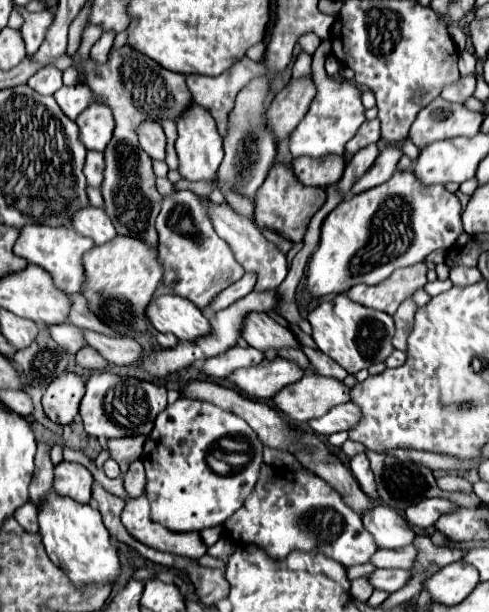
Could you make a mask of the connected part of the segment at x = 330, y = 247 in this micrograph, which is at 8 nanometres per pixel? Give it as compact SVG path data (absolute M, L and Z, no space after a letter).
M395 171L393 177L369 191L363 191L337 205L321 227L321 241L307 265L307 289L317 295L343 293L357 283L381 283L395 269L425 261L437 249L449 249L463 233L461 203L445 185L423 185L411 171Z

